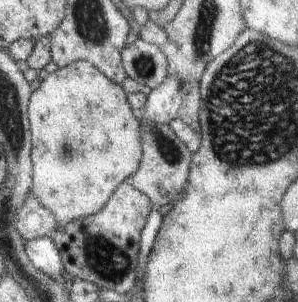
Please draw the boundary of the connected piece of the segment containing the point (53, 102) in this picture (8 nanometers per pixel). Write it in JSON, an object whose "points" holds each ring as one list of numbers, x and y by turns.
{"points":[[87,61,58,68,34,86,28,106,31,133,31,193,46,207,59,227,98,213,118,185,131,178,142,159,141,123,133,115,121,85,114,84]]}

